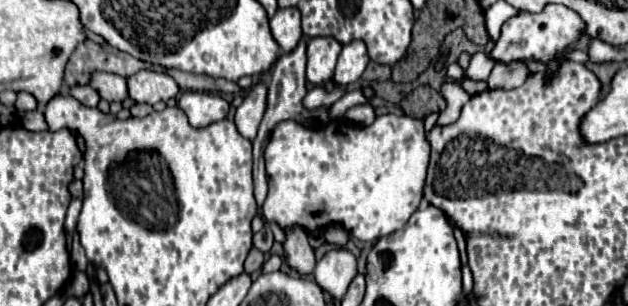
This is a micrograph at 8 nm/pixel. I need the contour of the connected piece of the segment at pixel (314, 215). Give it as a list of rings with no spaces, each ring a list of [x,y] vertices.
[[[379,115],[371,125],[353,125],[345,119],[329,121],[325,127],[307,129],[297,123],[279,123],[265,149],[265,165],[269,175],[269,193],[263,203],[267,221],[275,221],[281,229],[301,225],[305,231],[323,231],[331,223],[343,225],[351,237],[375,241],[383,235],[399,231],[423,199],[423,185],[429,167],[431,145],[423,119],[409,115]]]

